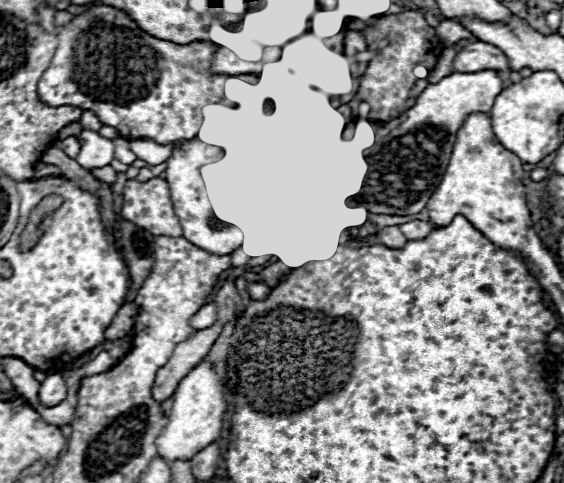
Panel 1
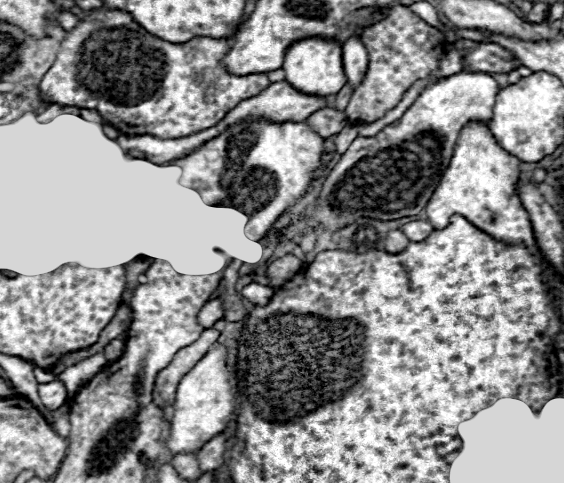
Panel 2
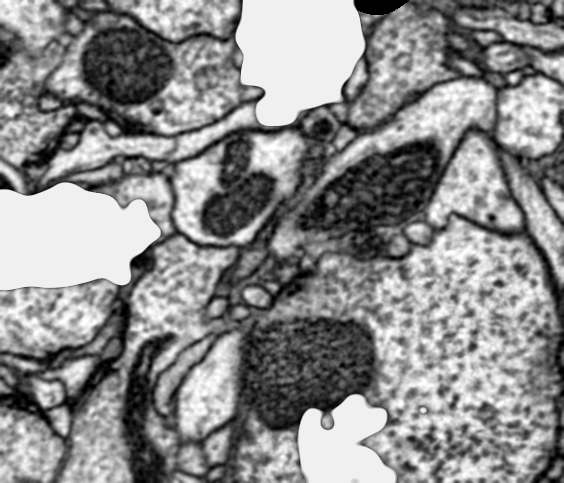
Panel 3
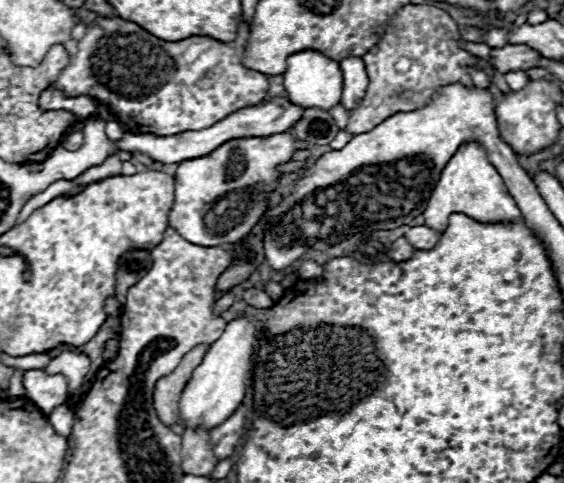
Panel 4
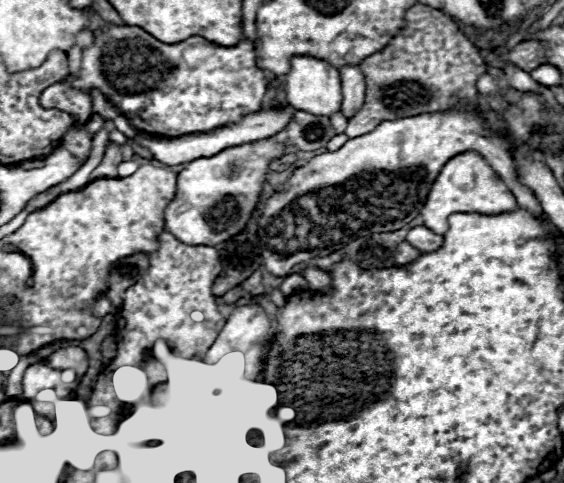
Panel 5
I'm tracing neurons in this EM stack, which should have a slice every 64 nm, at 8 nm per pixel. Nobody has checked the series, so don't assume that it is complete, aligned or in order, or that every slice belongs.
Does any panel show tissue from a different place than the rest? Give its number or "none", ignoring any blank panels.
none

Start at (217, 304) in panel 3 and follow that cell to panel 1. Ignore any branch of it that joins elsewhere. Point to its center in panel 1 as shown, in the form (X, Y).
(205, 318)

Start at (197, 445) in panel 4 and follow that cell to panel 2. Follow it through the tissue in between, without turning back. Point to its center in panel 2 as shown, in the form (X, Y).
(187, 465)

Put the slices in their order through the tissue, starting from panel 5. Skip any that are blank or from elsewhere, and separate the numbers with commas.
5, 4, 3, 2, 1

